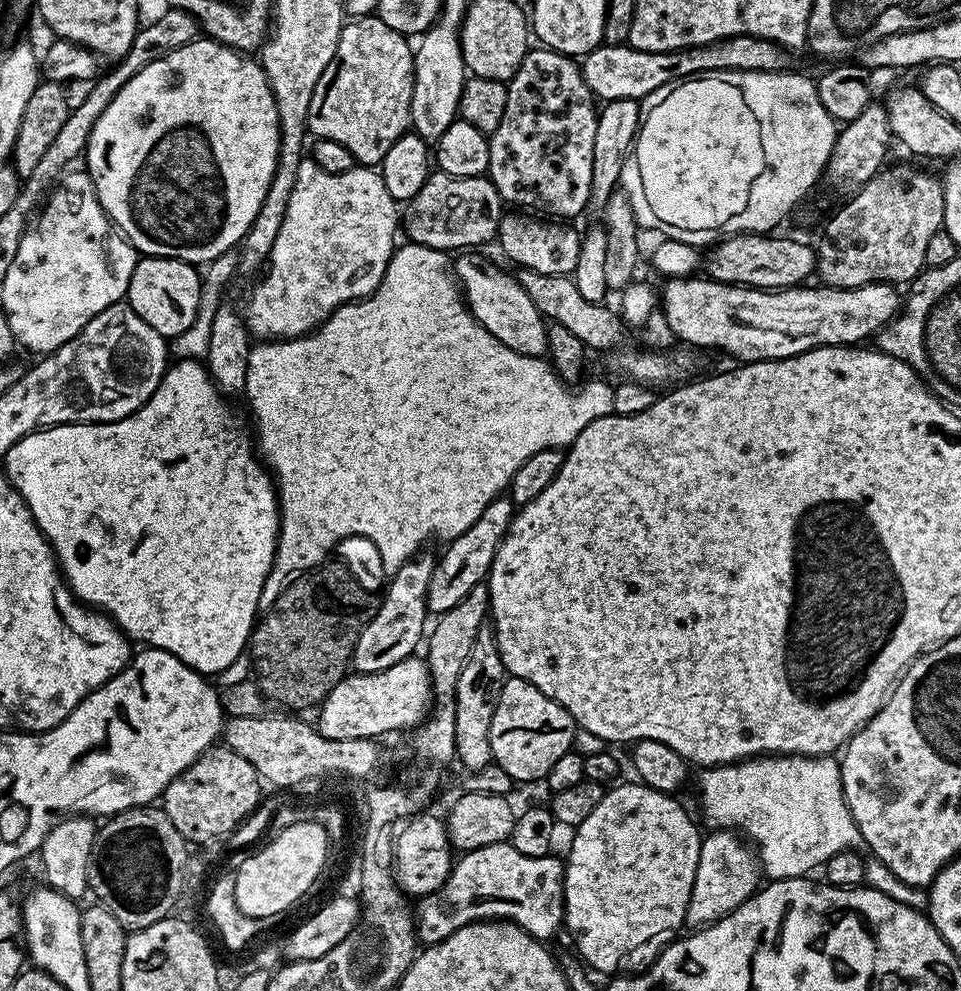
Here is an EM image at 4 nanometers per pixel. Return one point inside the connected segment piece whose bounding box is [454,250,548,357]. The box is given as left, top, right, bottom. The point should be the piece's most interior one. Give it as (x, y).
(496, 299)

